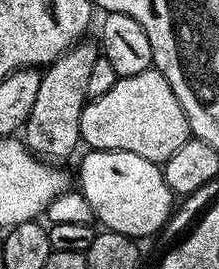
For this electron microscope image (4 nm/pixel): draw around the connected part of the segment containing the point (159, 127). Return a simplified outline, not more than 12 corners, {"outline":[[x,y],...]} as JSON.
{"outline":[[160,71],[124,75],[81,113],[95,153],[163,165],[191,126]]}

